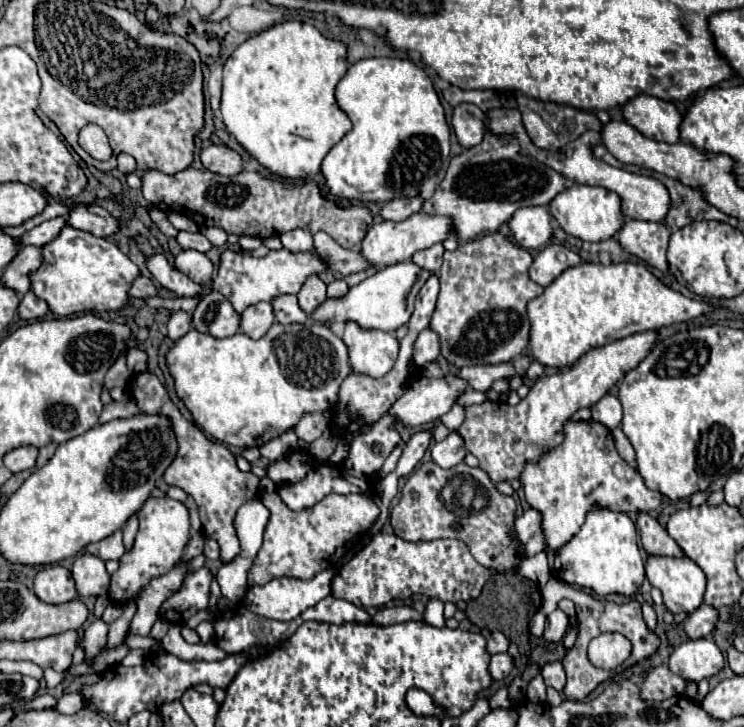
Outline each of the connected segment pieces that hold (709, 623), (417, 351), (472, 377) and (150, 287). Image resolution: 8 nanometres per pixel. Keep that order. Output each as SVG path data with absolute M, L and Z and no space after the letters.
M701 605L701 607L695 609L695 611L687 617L687 621L683 623L683 635L685 635L687 639L707 637L707 635L713 631L715 617L717 617L717 611L715 611L713 607Z
M423 329L415 341L413 347L413 355L415 355L415 363L419 367L423 367L429 361L437 361L441 353L441 341L439 335L433 329Z
M499 363L499 365L477 365L477 367L463 367L459 369L459 375L469 381L469 385L477 391L489 391L491 383L497 379L511 381L517 377L515 367L511 363Z
M139 277L133 287L131 287L131 295L139 297L139 299L147 299L147 297L157 297L159 295L159 287L147 279L147 277Z

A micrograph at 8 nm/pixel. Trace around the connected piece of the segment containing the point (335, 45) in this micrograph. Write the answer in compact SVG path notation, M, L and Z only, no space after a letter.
M285 21L249 37L233 51L223 67L221 115L227 131L271 173L285 179L313 177L331 147L353 129L349 115L335 99L335 87L347 73L347 67L347 45L339 39L325 37L309 23Z

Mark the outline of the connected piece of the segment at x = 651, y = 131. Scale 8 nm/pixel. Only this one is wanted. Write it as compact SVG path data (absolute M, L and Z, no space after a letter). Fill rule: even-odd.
M639 95L623 107L623 115L627 123L649 139L663 143L677 143L681 139L679 125L683 121L683 113L671 101Z

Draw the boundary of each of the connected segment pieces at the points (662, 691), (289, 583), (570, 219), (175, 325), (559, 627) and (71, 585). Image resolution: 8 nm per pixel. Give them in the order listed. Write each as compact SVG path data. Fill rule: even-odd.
M659 665L647 675L645 683L641 685L641 699L663 701L663 699L681 695L685 685L687 685L687 681L679 679L677 675L671 675L667 665Z
M327 569L327 571L321 571L319 575L315 575L309 581L295 579L295 577L275 577L269 583L259 585L257 595L253 593L253 613L261 615L261 617L267 617L267 619L277 619L277 621L295 619L305 609L313 607L315 603L319 603L321 599L331 595L331 579L333 579L333 575L335 575L335 571Z
M571 185L563 195L557 195L549 203L551 215L559 221L559 225L573 237L583 241L607 241L617 235L625 223L623 201L617 193L607 191L603 187L587 187L587 185Z
M175 311L169 319L169 339L179 339L181 335L185 335L189 329L193 327L193 319L191 319L191 313L189 311Z
M555 609L553 613L547 615L547 627L543 639L549 643L557 643L565 637L567 627L569 627L569 617L561 609Z
M61 565L45 567L35 577L35 595L51 605L59 605L65 601L71 601L77 597L75 581L71 577L71 571Z

